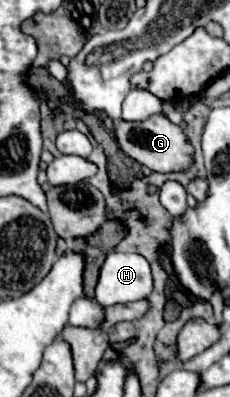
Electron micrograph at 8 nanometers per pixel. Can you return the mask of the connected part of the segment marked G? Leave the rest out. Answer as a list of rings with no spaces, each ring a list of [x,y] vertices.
[[[151,116],[149,120],[141,120],[141,124],[129,124],[127,120],[119,120],[115,126],[115,138],[119,142],[119,148],[137,160],[139,164],[145,164],[149,170],[157,172],[175,172],[183,170],[191,164],[193,148],[187,142],[181,128],[173,122],[169,122],[165,116]]]

